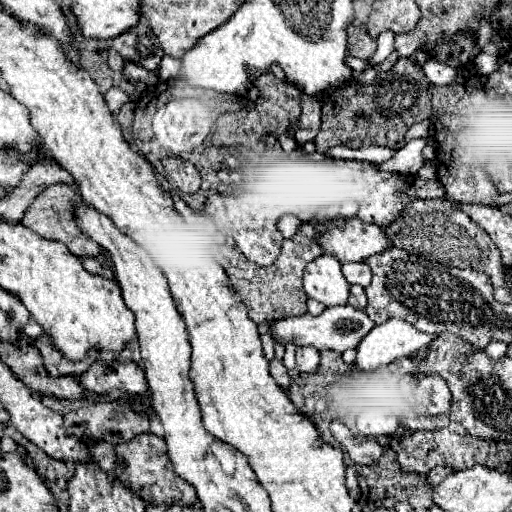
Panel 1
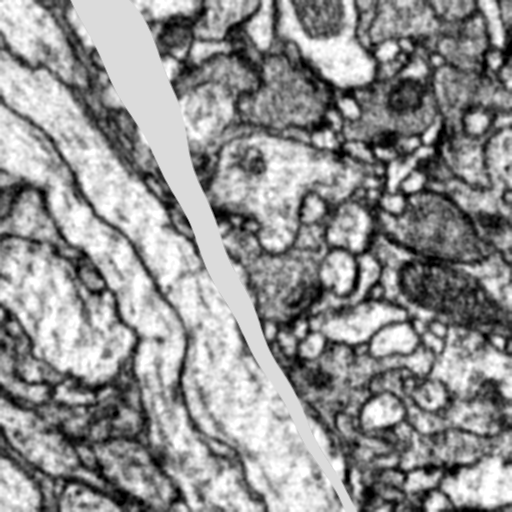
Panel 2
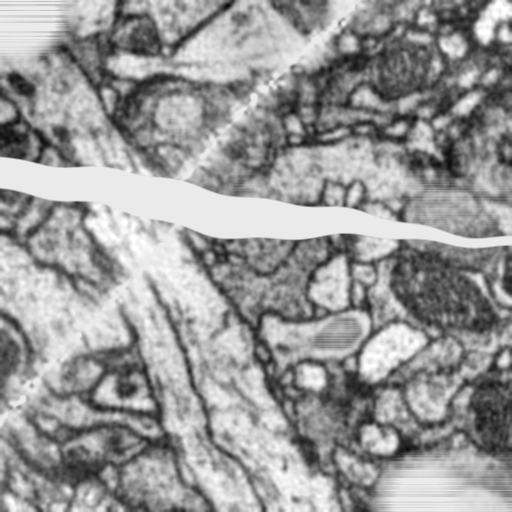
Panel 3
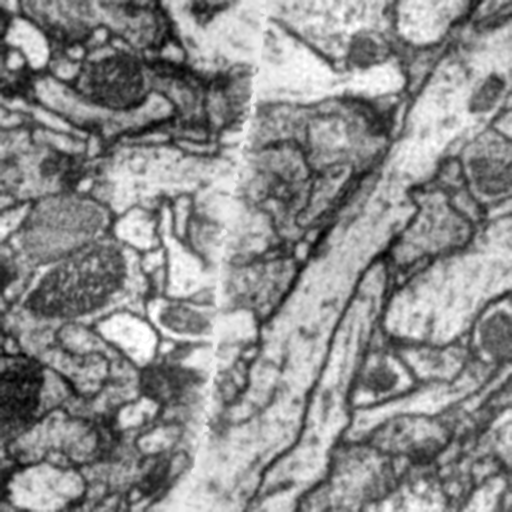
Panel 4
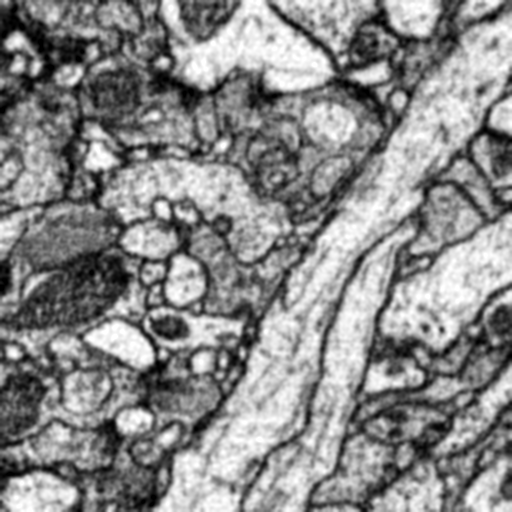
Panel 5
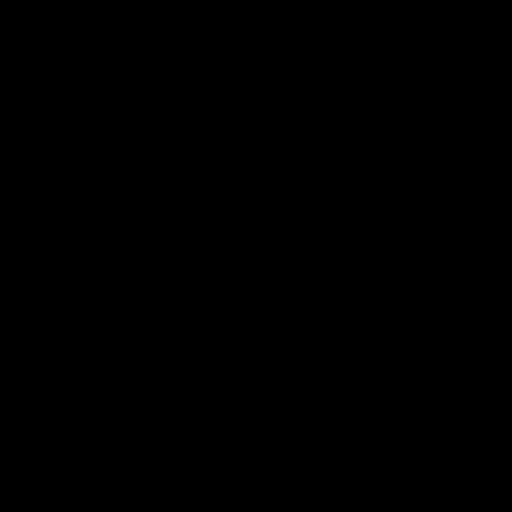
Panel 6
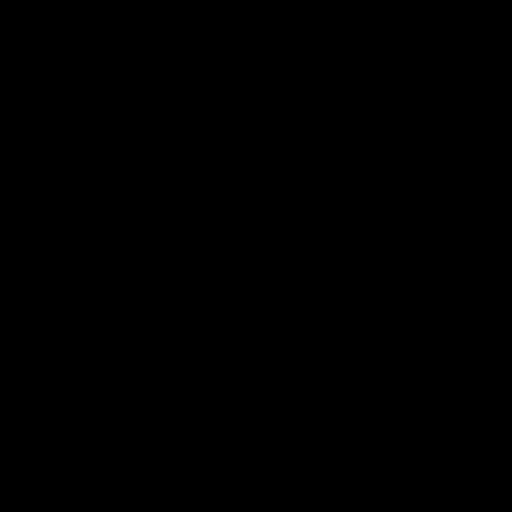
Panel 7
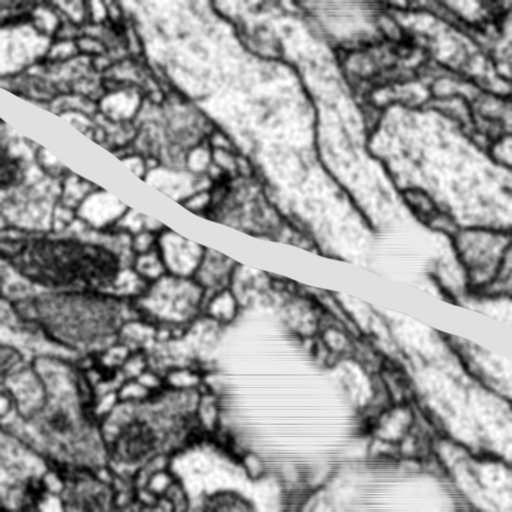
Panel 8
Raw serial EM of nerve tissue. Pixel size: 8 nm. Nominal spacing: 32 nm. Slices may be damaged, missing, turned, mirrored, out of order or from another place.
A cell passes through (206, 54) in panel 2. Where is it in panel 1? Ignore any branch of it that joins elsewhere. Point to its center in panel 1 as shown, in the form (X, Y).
(170, 66)

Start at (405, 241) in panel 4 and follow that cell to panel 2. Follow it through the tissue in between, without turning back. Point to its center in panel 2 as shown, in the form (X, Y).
(30, 219)

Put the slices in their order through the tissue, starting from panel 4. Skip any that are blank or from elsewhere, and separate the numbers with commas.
4, 3, 5, 1, 8, 2

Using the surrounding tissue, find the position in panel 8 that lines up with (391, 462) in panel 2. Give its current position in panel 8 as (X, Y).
(101, 61)

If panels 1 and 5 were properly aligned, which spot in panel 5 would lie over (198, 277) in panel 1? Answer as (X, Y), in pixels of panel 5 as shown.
(313, 277)

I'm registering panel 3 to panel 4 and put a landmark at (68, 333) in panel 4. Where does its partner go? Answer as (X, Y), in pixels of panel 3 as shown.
(448, 346)

